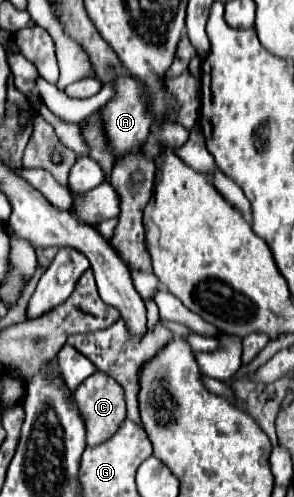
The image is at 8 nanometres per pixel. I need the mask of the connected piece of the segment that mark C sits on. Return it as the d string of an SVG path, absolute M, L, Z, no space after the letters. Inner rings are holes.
M104 372L92 374L88 376L73 393L73 400L78 410L82 412L84 418L84 426L86 426L86 444L88 446L96 446L102 440L110 438L116 430L118 424L126 418L126 408L124 408L124 390L120 388L120 384L106 376Z

